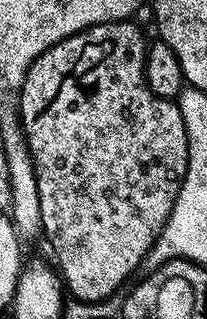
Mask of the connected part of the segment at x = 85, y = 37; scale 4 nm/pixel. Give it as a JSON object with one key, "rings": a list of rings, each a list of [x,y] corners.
{"rings":[[[134,21],[118,23],[102,23],[86,27],[65,41],[45,49],[33,65],[29,65],[29,73],[23,86],[17,92],[19,107],[17,116],[27,139],[27,148],[31,150],[31,160],[35,163],[37,177],[37,197],[41,197],[41,235],[49,246],[55,250],[54,262],[62,278],[63,286],[72,300],[81,303],[101,303],[112,298],[111,294],[134,273],[144,266],[147,254],[153,249],[165,221],[169,221],[169,213],[173,213],[173,205],[177,201],[177,193],[185,181],[185,169],[189,165],[189,137],[185,129],[185,121],[181,117],[181,109],[175,99],[162,99],[149,89],[147,84],[147,48],[148,40],[143,40],[144,28]]]}

